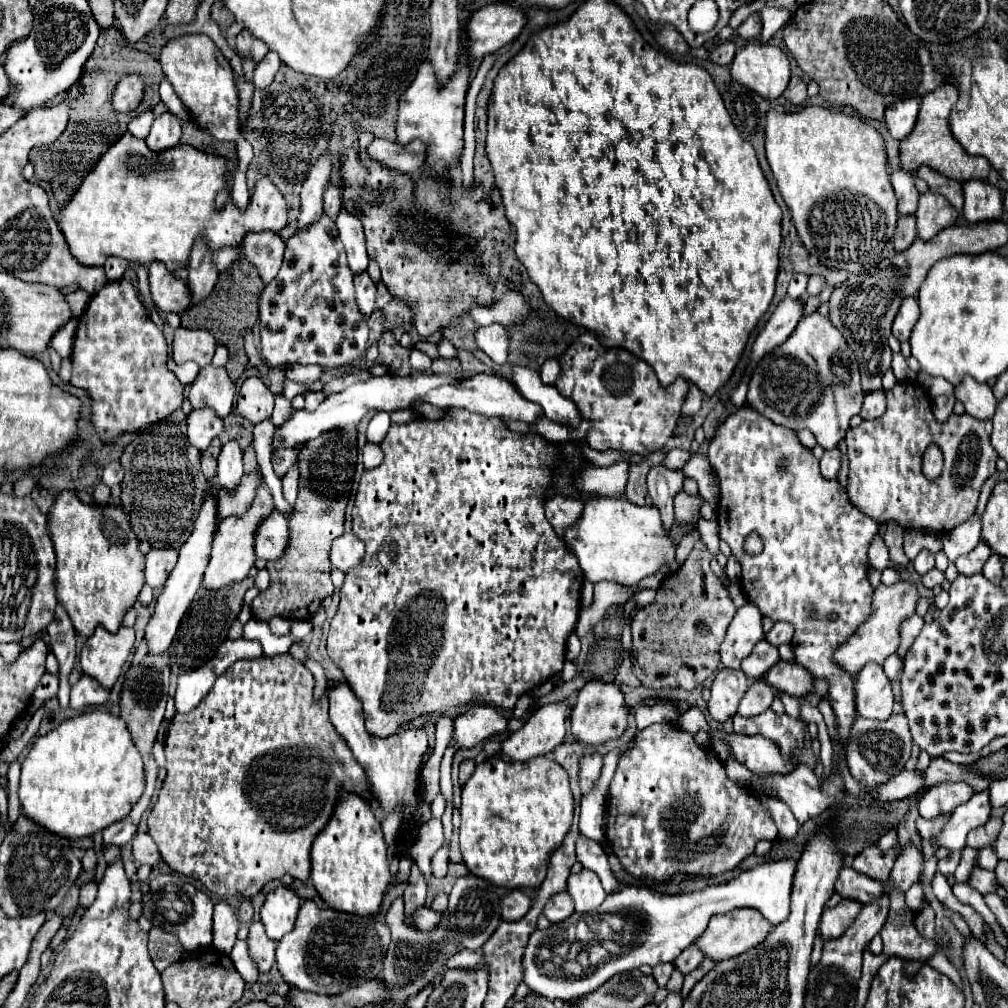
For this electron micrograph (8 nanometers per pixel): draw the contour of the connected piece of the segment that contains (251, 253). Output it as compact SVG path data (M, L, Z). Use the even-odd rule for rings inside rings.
M248 232L240 244L238 262L250 264L260 272L264 284L272 282L284 258L284 240L276 232Z

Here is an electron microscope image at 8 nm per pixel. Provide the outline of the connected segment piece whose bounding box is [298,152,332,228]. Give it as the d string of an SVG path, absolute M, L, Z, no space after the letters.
M324 152L314 168L310 168L308 178L304 180L302 194L300 194L300 216L298 216L298 228L306 228L308 224L316 222L324 210L322 210L322 194L330 182L332 174L332 154Z

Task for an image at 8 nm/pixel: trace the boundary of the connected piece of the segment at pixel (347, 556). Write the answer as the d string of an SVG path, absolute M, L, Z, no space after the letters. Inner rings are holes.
M344 532L340 538L332 542L330 560L334 568L348 572L356 568L362 562L362 558L364 558L364 542L356 538L352 532Z

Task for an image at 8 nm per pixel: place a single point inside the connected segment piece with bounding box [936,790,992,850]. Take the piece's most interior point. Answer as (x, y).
(975, 812)

